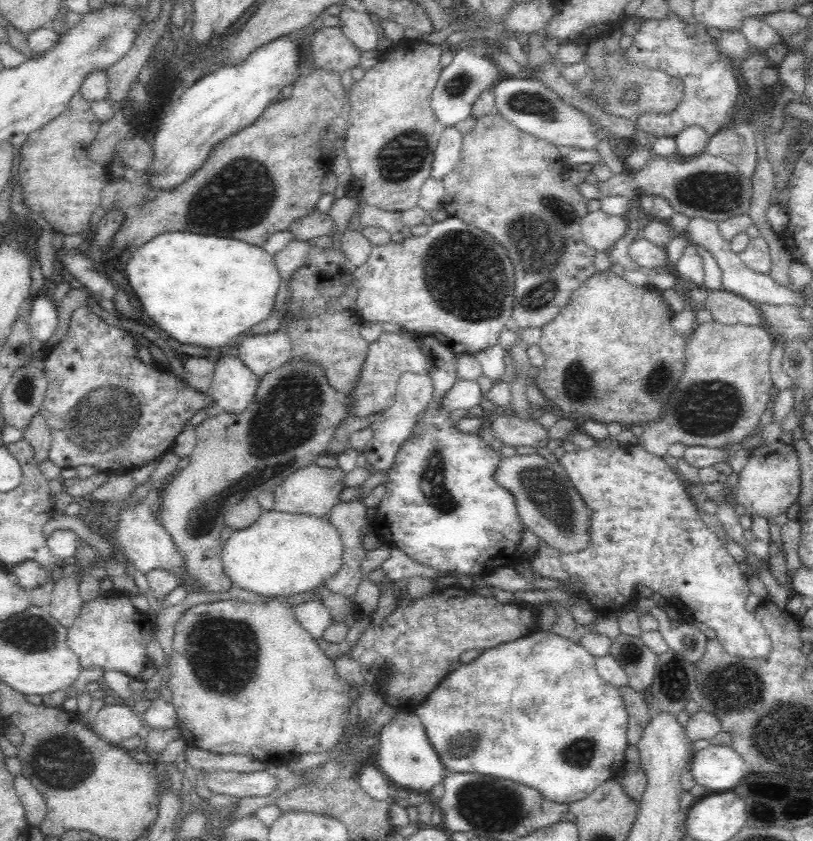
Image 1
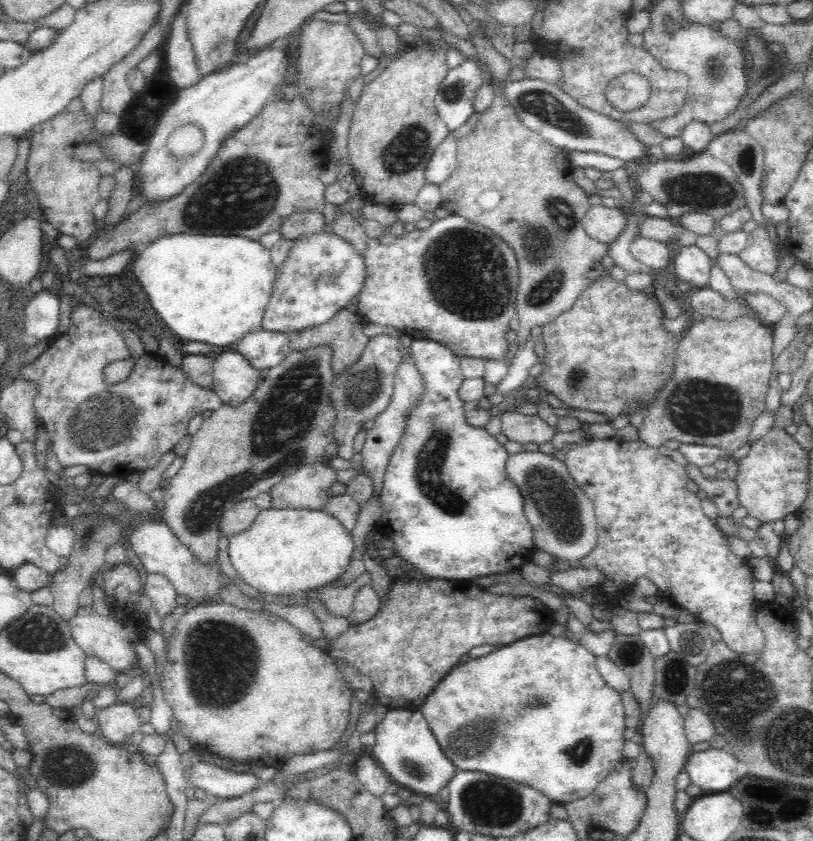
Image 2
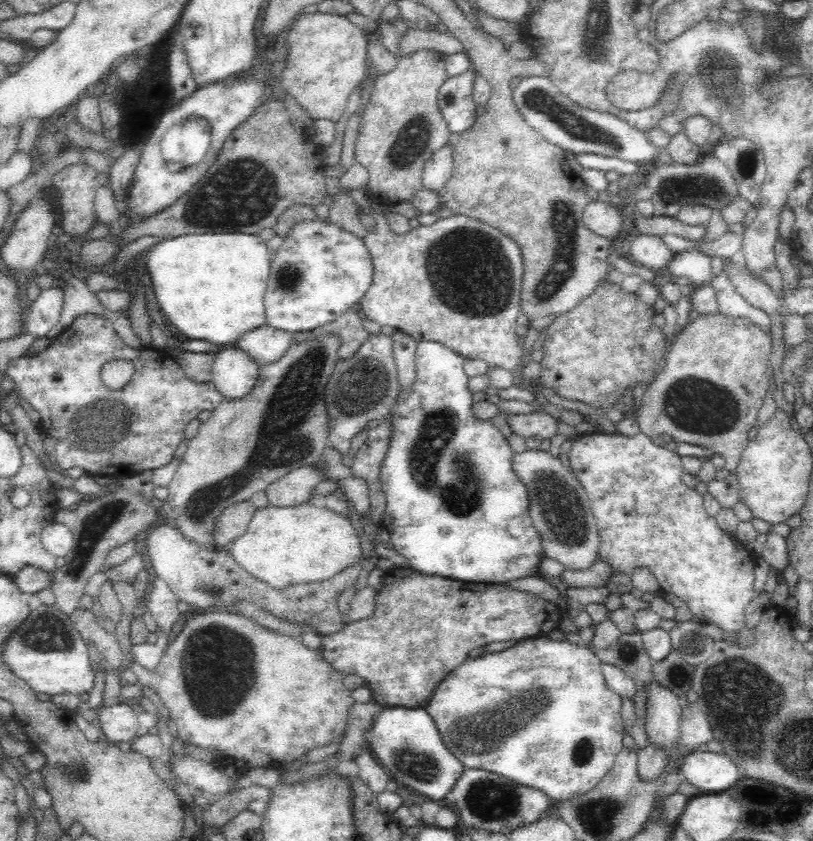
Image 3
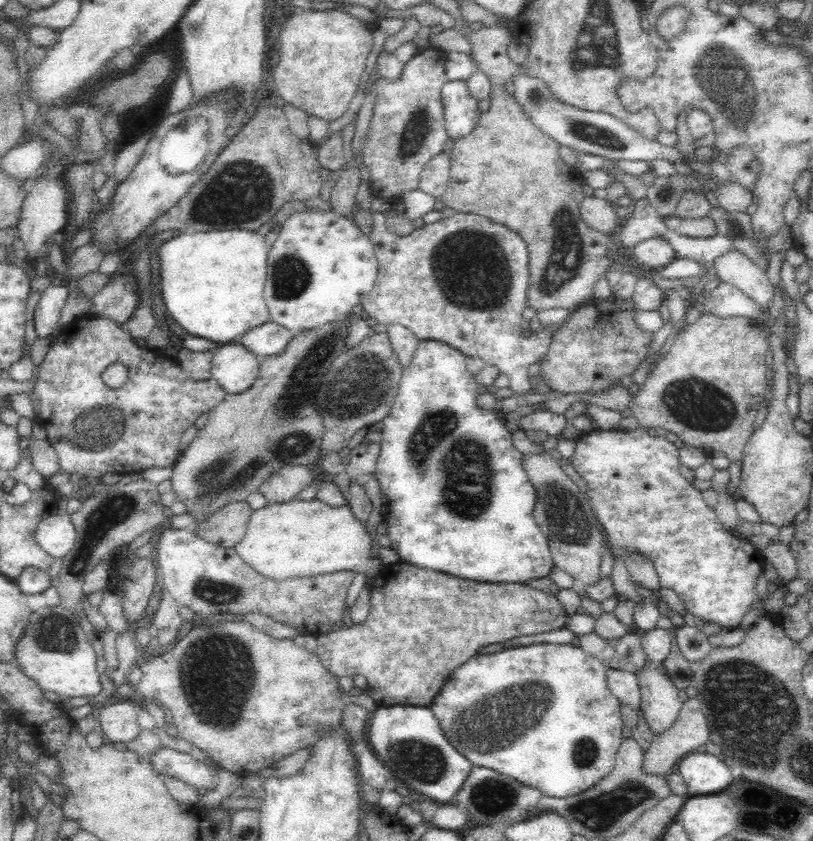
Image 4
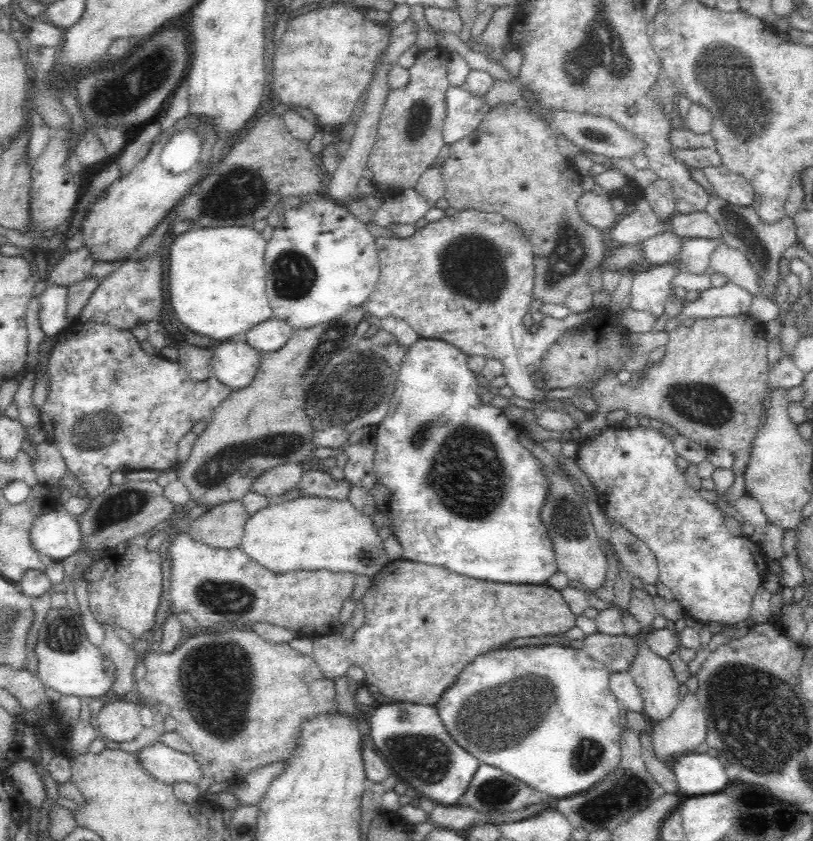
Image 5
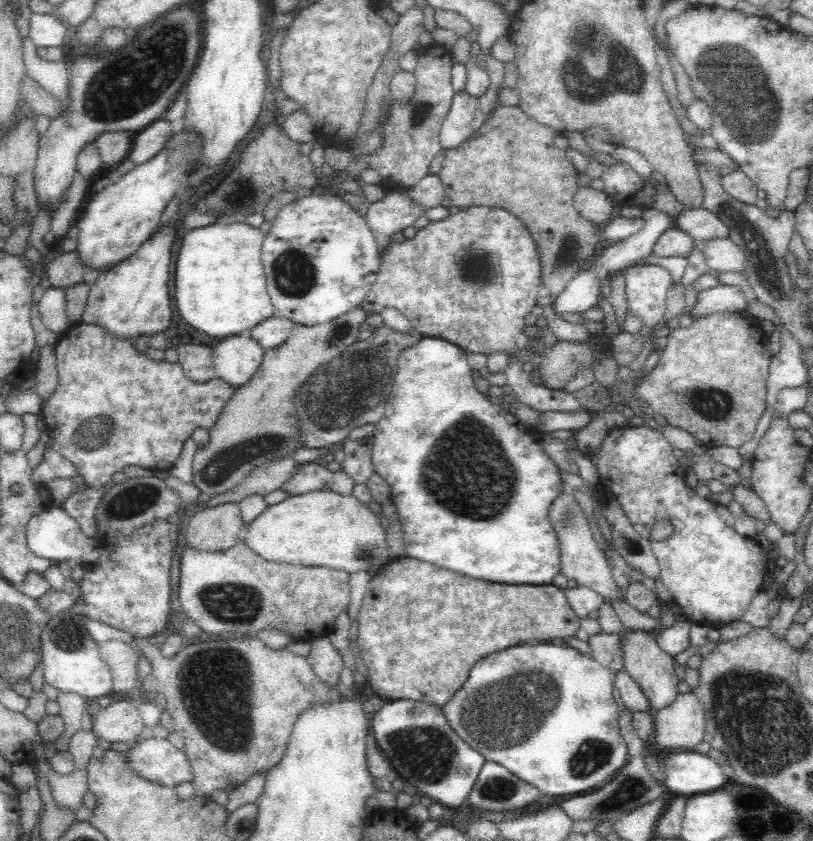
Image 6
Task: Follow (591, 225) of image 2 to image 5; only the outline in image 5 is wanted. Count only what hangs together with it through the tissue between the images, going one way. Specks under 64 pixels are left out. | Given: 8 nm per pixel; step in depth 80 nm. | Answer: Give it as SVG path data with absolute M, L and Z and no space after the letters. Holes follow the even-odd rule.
M586 192L580 196L577 207L582 218L590 225L604 232L610 230L618 220L612 209L611 199L606 193Z

